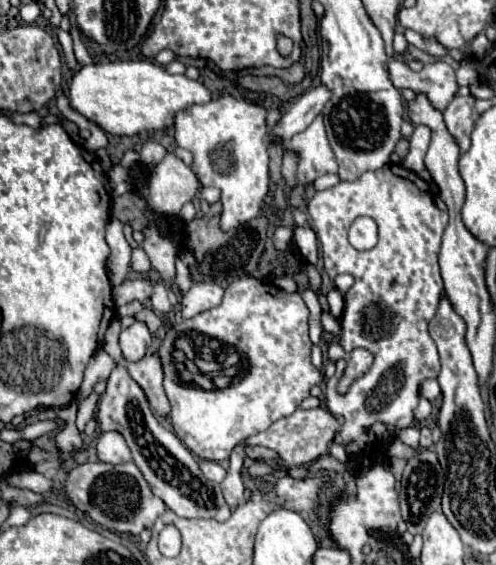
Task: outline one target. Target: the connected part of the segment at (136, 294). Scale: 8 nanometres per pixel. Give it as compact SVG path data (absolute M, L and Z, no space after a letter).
M126 280L120 284L120 288L114 288L114 302L116 306L122 306L130 300L146 302L150 294L152 294L152 286L148 280Z

